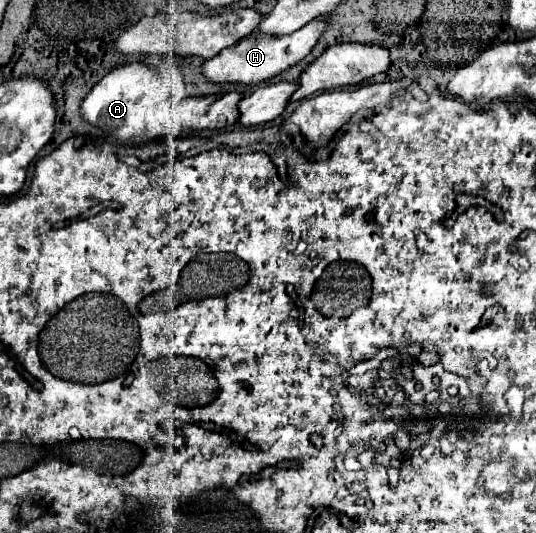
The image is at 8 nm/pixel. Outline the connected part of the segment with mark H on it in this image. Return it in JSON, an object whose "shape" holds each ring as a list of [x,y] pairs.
{"shape":[[[321,16],[321,18],[311,20],[309,24],[299,28],[297,32],[285,34],[285,36],[253,32],[253,34],[245,36],[241,42],[221,50],[221,54],[217,54],[215,58],[207,60],[203,64],[203,74],[209,82],[231,82],[231,84],[245,84],[245,86],[269,80],[277,74],[281,74],[283,70],[291,68],[293,64],[301,62],[313,50],[313,46],[319,42],[327,24],[329,24],[329,20]]]}

